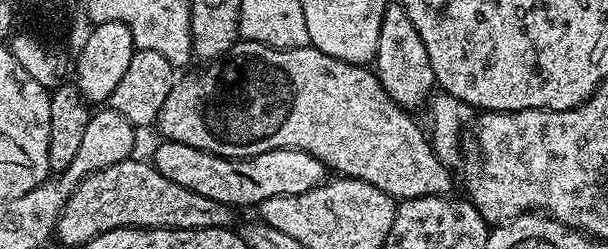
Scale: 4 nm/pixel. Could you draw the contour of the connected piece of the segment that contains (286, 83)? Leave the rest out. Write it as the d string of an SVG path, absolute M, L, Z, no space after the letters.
M238 41L233 44L233 48L226 53L220 62L213 61L209 67L194 83L189 83L186 87L175 85L169 91L167 101L163 105L159 116L159 128L166 140L183 145L191 145L200 151L209 151L212 155L221 155L224 159L249 159L252 155L267 153L268 151L278 151L284 147L295 151L306 151L309 155L315 156L325 164L326 168L333 167L342 176L350 179L362 179L371 185L375 185L383 193L393 196L394 200L403 199L423 199L437 195L448 196L449 190L453 187L453 179L450 168L441 164L439 157L433 152L433 144L417 128L417 123L412 119L410 112L401 104L396 103L385 88L381 85L381 80L368 66L348 63L342 59L331 57L327 53L320 51L318 47L312 45L266 45L264 43L250 43L248 41Z

